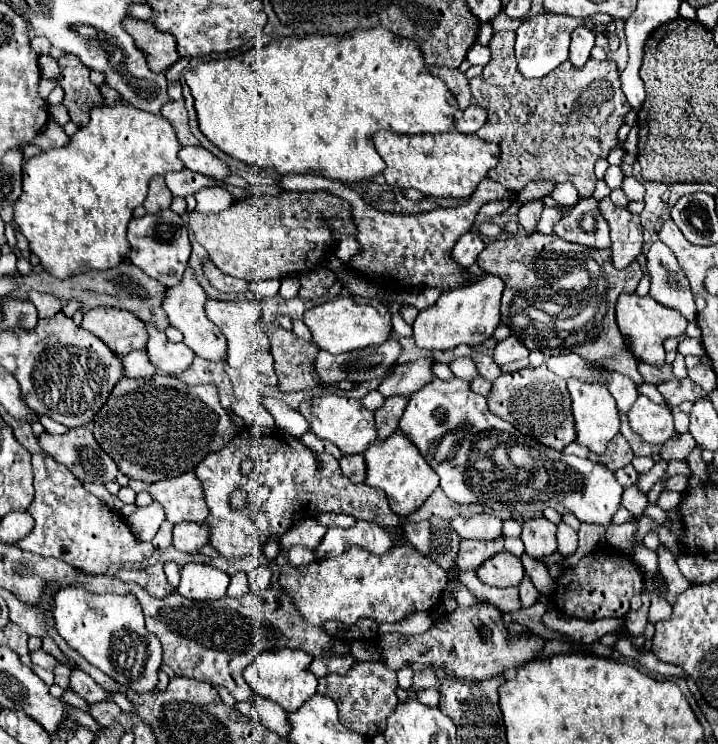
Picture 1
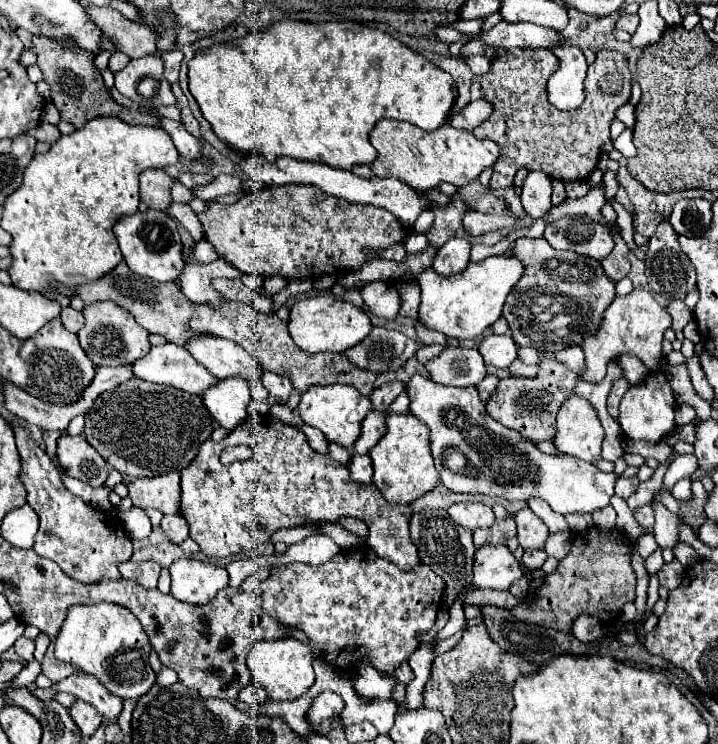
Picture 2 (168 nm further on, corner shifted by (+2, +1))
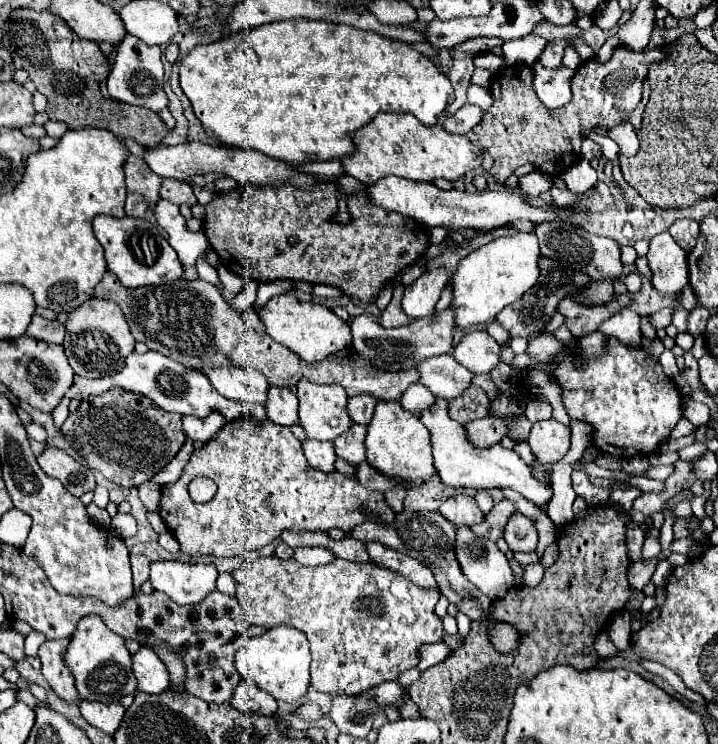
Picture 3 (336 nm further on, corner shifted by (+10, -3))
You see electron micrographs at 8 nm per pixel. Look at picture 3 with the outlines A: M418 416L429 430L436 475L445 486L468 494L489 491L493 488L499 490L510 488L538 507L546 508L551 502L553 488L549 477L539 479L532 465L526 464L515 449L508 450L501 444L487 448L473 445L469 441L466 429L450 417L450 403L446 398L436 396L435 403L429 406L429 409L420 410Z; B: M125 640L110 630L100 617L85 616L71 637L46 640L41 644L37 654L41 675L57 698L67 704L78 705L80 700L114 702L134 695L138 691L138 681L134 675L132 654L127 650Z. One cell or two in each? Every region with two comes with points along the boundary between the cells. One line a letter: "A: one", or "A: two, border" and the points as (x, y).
A: one
B: two, border (70, 637), (61, 655), (61, 660), (73, 677), (73, 685), (80, 699)

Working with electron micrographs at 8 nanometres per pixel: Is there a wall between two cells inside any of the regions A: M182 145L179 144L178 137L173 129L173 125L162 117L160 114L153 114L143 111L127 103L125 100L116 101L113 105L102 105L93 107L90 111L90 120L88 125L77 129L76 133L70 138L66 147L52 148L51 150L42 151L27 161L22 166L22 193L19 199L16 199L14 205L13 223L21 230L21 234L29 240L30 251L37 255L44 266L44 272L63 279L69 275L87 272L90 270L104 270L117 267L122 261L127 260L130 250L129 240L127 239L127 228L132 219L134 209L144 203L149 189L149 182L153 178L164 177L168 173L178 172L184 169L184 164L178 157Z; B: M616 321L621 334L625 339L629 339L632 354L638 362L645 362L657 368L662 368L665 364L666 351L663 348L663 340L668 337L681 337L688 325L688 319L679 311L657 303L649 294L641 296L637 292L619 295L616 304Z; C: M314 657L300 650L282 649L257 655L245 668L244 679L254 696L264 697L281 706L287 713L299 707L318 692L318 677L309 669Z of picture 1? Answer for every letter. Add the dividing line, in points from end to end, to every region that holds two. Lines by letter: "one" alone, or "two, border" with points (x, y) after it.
A: one
B: one
C: one

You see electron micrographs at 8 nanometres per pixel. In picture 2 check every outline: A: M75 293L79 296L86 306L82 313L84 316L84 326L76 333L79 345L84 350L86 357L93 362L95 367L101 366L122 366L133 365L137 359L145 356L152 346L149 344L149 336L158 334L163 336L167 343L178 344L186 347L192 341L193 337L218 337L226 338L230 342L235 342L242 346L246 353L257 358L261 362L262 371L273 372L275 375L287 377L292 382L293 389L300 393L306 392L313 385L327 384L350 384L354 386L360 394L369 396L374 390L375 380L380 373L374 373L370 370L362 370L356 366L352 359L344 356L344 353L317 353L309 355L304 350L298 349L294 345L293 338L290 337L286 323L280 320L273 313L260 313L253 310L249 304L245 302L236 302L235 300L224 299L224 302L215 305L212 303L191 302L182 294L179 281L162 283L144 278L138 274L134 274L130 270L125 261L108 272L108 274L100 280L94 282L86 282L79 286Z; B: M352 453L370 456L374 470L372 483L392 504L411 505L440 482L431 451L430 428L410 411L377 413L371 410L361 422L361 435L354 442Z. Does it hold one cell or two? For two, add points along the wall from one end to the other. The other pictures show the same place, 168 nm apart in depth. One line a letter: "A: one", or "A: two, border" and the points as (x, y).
A: two, border (86, 305), (95, 301), (109, 299), (124, 307), (150, 334)
B: two, border (386, 413), (384, 417), (385, 431), (368, 453)

